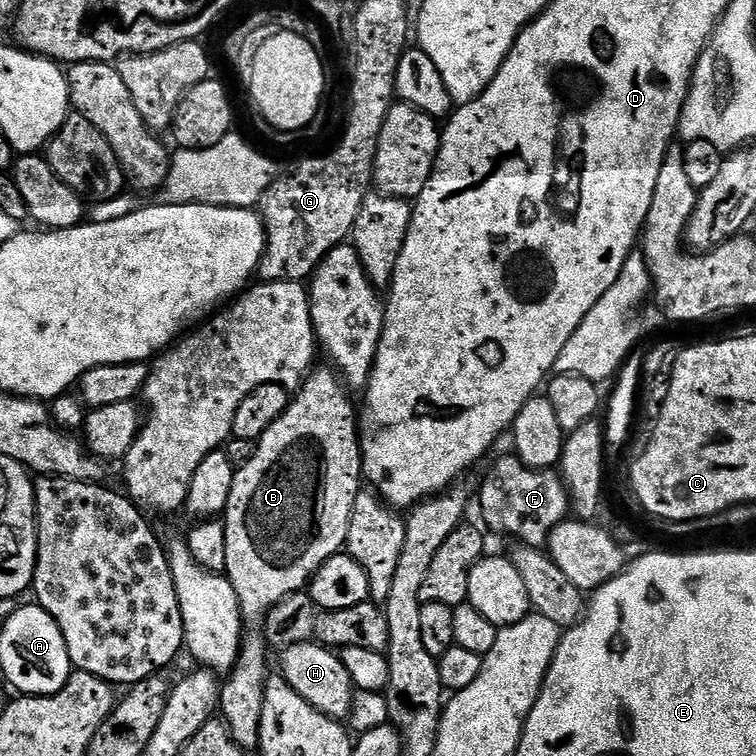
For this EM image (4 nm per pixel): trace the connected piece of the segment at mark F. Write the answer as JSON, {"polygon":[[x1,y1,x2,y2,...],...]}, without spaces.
{"polygon":[[508,454,489,470,488,477,480,484,480,512,494,531,513,536,516,542,529,548,543,549,553,530,569,519,570,497,563,479,555,471,527,468,517,456]]}

